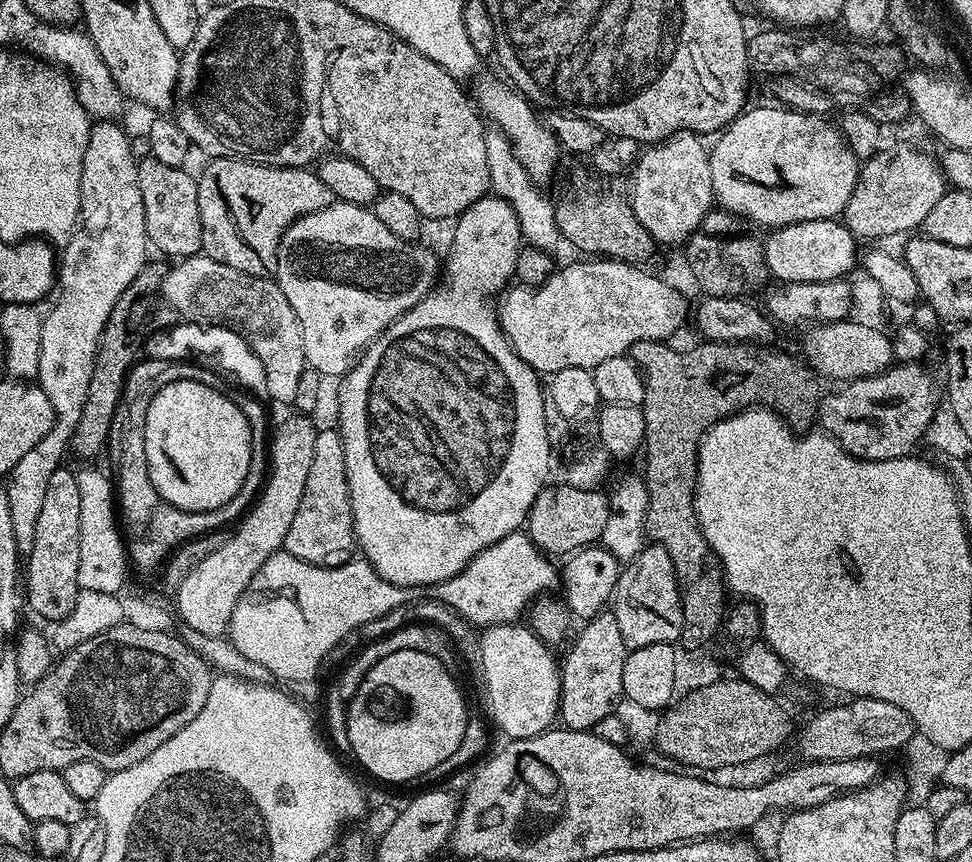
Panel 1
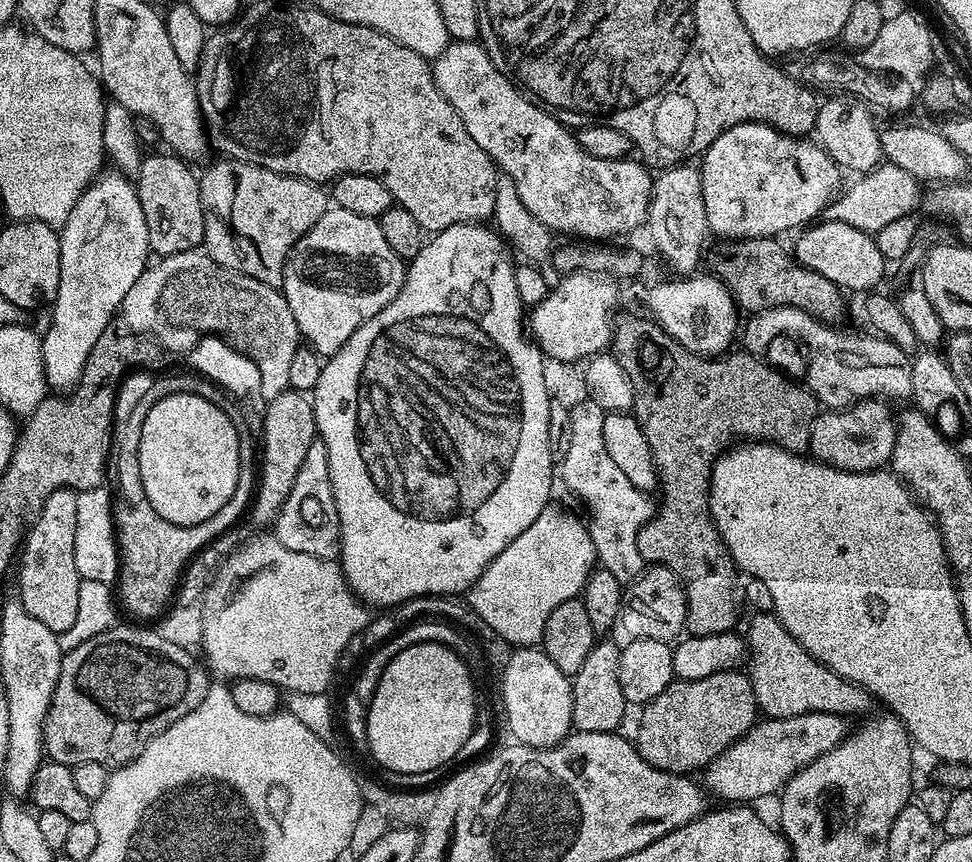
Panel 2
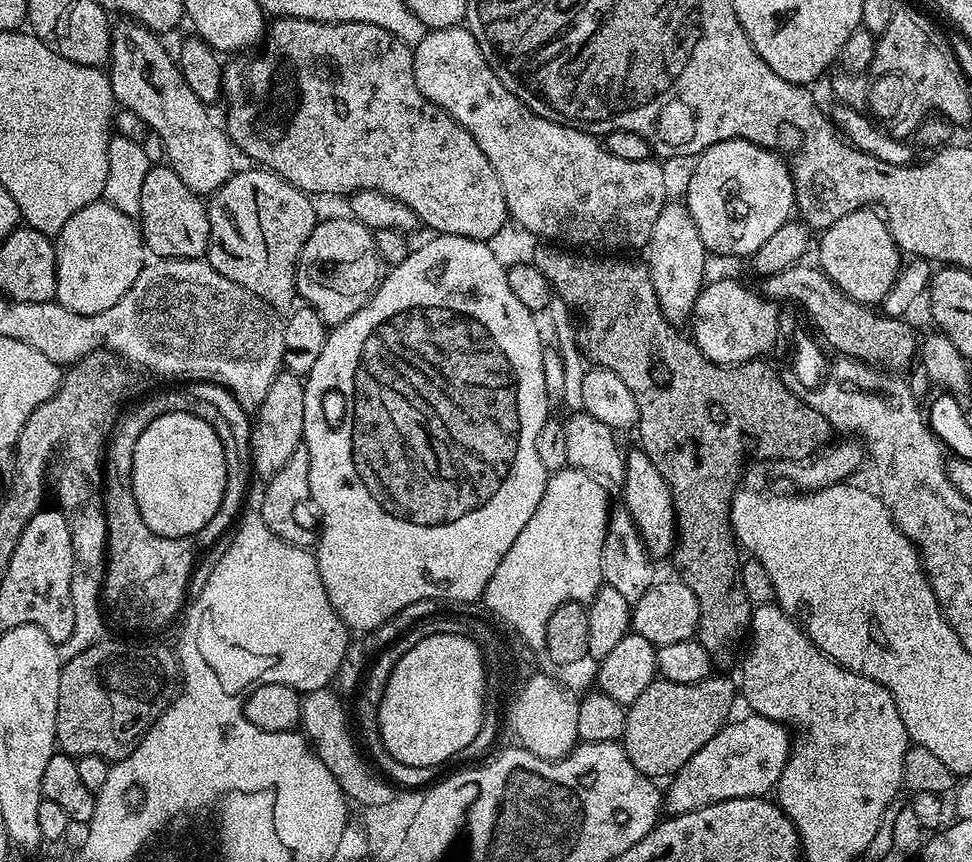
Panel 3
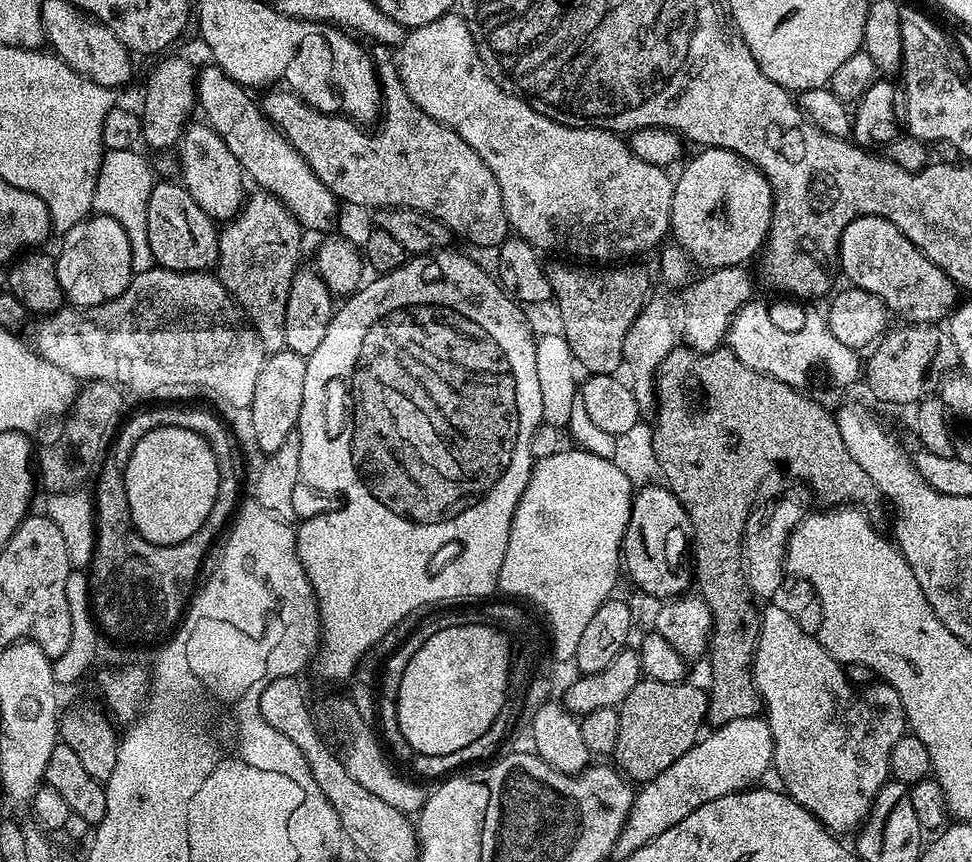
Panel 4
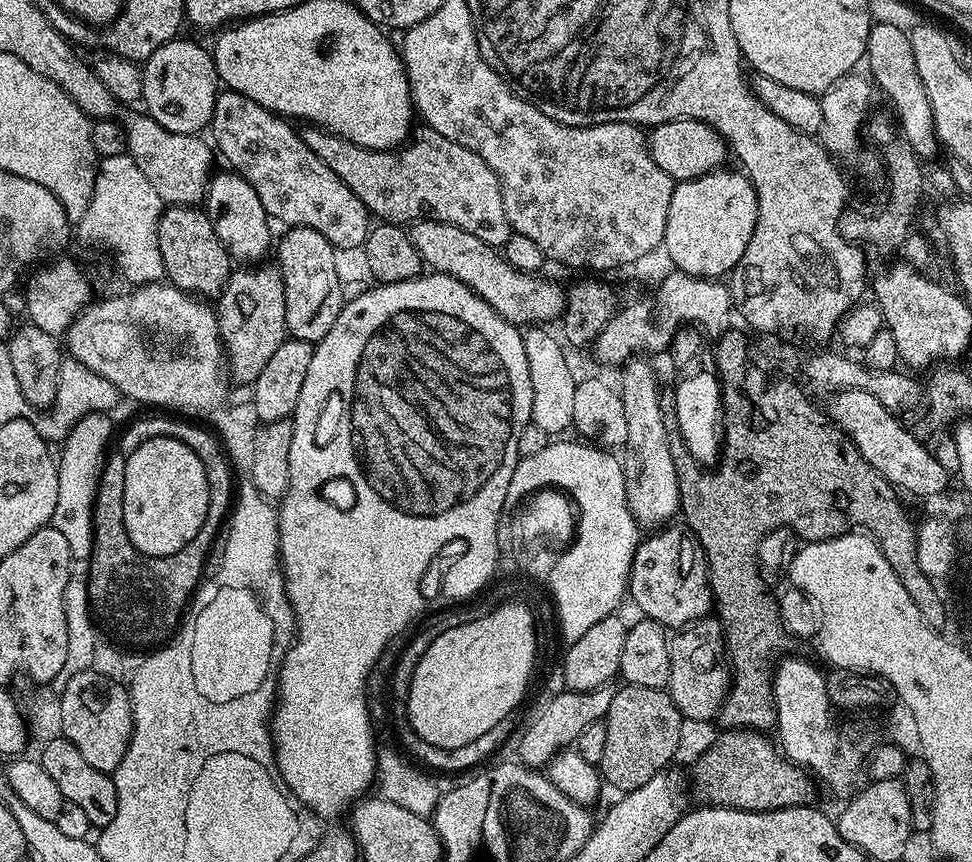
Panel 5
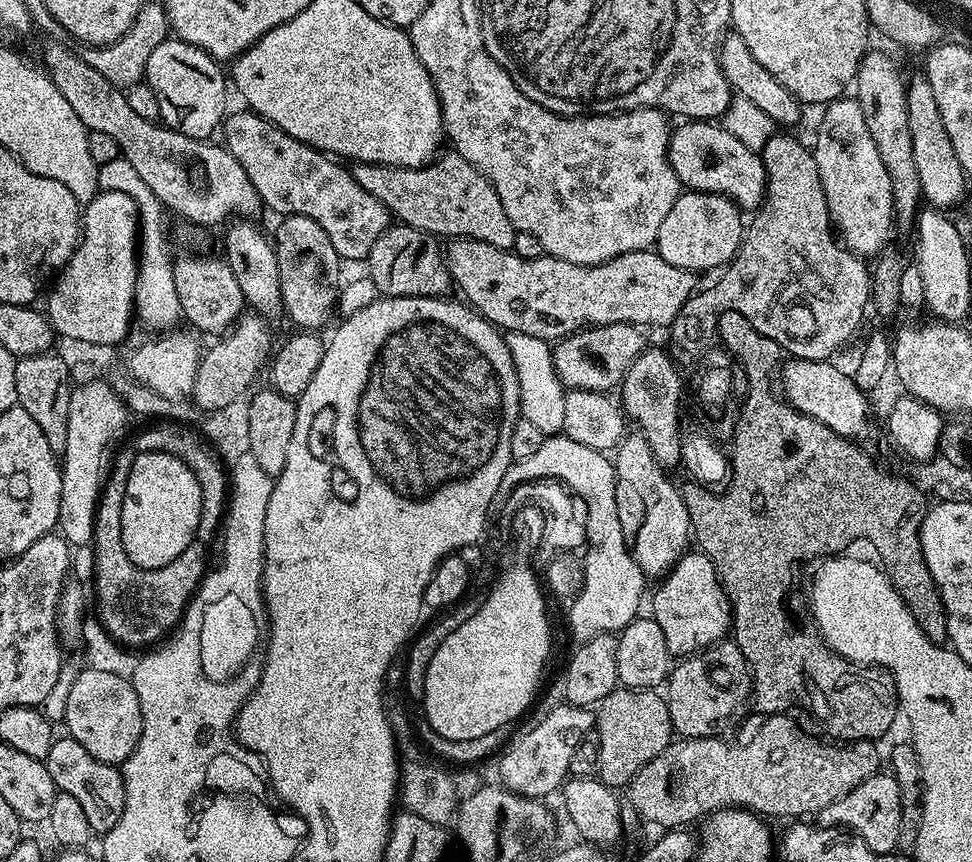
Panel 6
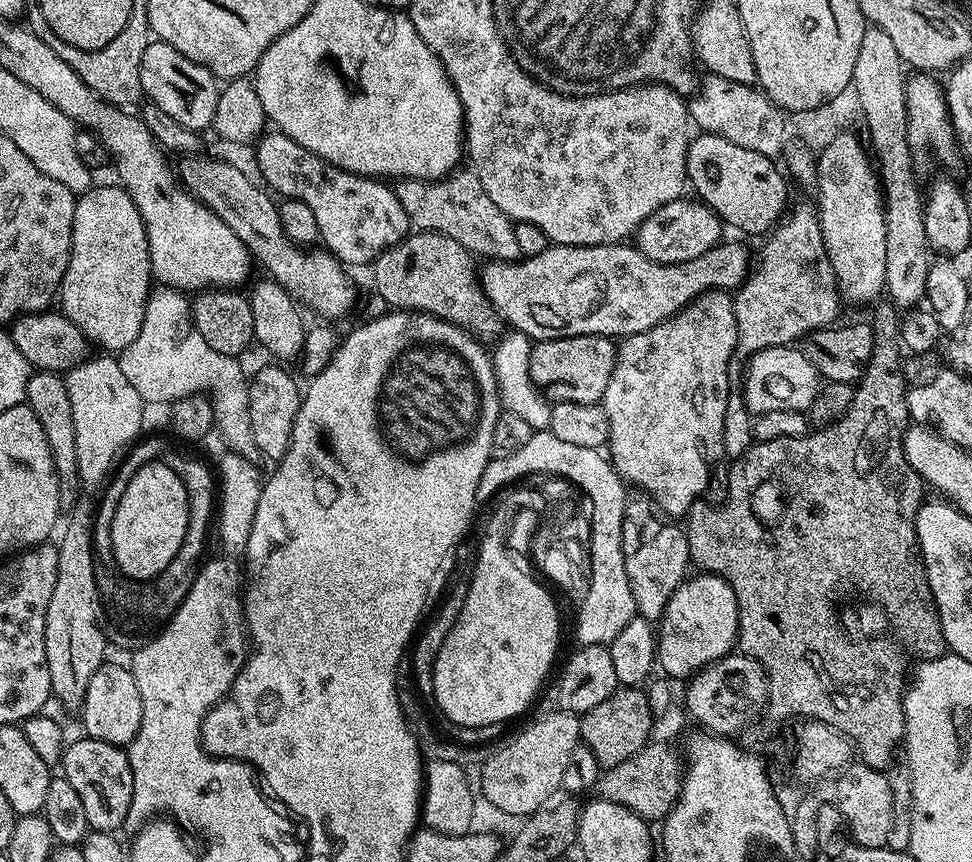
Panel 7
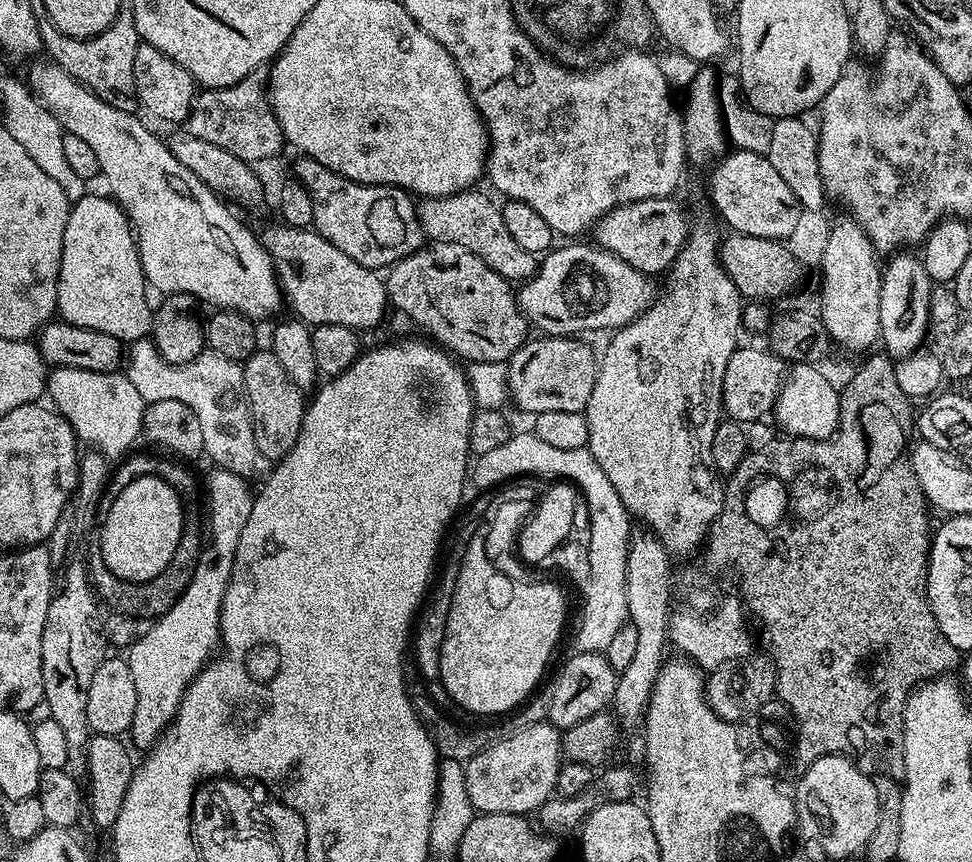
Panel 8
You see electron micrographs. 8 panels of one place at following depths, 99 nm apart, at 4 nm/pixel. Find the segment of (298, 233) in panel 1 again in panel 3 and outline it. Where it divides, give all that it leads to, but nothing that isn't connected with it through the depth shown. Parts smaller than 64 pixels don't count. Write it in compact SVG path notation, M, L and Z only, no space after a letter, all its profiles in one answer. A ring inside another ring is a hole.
M345 218L345 220L321 219L319 223L317 223L316 228L310 234L310 238L306 238L306 242L302 246L300 257L296 263L296 295L305 305L307 305L307 307L313 308L324 320L325 324L335 326L349 320L353 314L356 313L357 310L359 310L361 306L376 292L376 288L379 286L382 279L382 271L380 272L380 268L382 269L382 261L378 254L378 250L376 249L376 238L371 228L362 226L356 220L351 218Z

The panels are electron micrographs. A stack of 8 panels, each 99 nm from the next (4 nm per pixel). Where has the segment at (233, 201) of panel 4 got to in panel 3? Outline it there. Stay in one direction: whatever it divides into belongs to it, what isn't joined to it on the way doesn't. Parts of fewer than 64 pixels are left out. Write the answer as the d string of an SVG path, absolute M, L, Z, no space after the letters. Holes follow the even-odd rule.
M124 18L119 23L120 25L112 28L112 54L106 68L108 80L112 83L113 101L120 108L134 110L134 114L138 114L138 118L142 118L142 122L146 122L149 129L160 137L164 144L167 167L175 170L178 178L182 178L182 182L186 182L192 192L201 198L211 197L238 168L237 153L232 141L228 139L227 131L212 121L212 116L208 113L211 112L209 105L203 104L198 94L194 94L194 90L186 86L179 63L174 59L173 53L171 56L164 49L164 44L160 41L163 39L146 26L137 24L135 20Z

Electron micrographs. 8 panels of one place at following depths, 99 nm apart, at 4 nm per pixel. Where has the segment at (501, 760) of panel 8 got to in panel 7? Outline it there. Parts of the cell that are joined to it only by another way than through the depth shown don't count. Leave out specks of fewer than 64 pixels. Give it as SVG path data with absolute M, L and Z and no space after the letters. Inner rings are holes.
M557 710L543 713L539 718L541 720L522 729L509 744L489 754L478 768L479 795L484 795L498 811L508 816L527 818L545 807L553 799L551 796L561 791L562 769L574 746L581 743L580 716L577 713Z

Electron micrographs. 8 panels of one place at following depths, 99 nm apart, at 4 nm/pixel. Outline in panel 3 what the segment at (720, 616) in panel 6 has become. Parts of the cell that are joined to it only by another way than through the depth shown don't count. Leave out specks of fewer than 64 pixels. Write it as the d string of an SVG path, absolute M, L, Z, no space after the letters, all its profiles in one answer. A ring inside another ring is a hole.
M634 448L625 455L623 480L622 496L626 502L624 508L638 530L645 553L653 559L662 558L667 553L669 555L675 547L676 536L676 511L673 510L673 498L668 483L658 473L643 449Z

